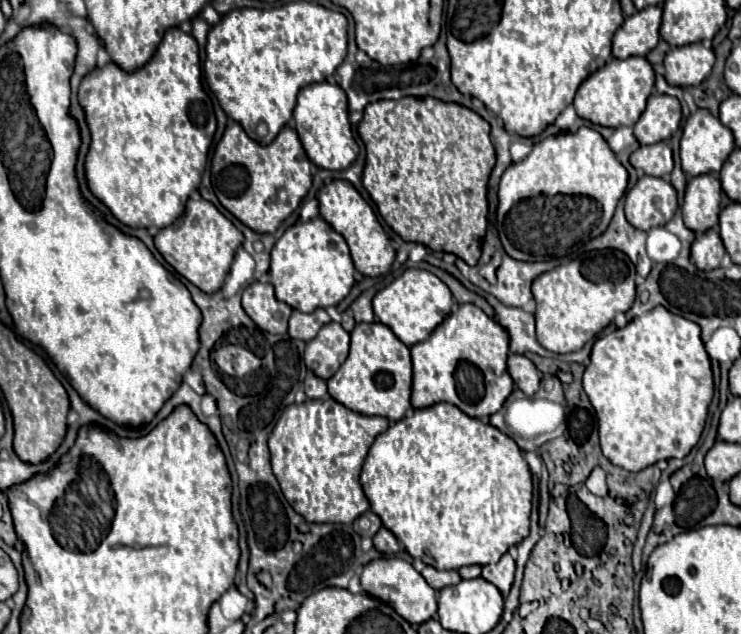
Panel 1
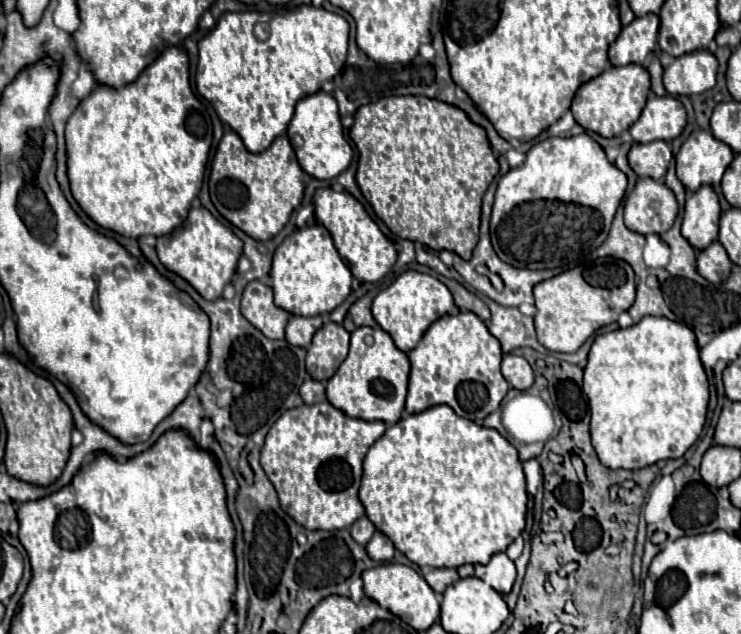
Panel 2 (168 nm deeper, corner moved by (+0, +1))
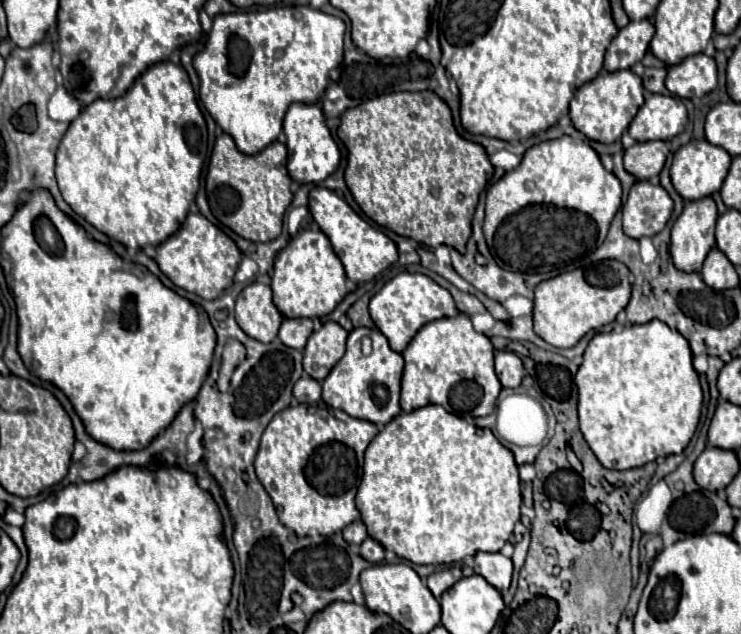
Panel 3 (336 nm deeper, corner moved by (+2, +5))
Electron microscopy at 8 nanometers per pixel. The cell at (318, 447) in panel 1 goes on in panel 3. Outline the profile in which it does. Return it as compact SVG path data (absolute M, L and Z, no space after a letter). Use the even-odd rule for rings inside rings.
M322 400L310 406L298 404L296 408L286 408L276 414L262 434L254 466L258 480L262 482L264 490L276 506L280 522L294 530L298 536L332 536L356 518L360 518L360 512L354 504L354 496L362 480L364 450L376 434L378 428L372 422L352 418L342 410L330 408Z

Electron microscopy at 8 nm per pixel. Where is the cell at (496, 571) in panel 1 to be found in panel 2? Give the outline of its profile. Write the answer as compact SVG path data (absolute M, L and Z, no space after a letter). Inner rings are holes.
M494 554L488 564L476 564L476 576L506 596L516 580L516 566L506 554Z

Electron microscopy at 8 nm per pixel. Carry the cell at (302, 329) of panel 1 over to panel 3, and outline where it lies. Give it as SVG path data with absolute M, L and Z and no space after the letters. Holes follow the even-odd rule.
M286 318L278 330L278 338L284 346L304 350L308 336L312 334L312 320L310 318Z

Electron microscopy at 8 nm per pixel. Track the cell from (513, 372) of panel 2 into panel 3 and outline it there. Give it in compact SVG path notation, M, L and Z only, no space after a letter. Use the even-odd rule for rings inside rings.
M496 350L494 352L494 368L500 384L504 388L518 388L524 378L522 360L508 350Z

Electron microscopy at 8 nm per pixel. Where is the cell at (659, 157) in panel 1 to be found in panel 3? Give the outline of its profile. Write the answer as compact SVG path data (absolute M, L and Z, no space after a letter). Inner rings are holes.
M650 140L650 142L636 142L632 148L624 154L624 168L632 176L640 180L648 180L652 176L658 176L668 156L668 146L662 140Z

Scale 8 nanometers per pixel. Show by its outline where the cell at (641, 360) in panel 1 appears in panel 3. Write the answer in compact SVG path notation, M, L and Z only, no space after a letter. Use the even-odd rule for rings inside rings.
M660 320L626 326L620 332L596 334L584 352L584 362L574 382L578 388L580 431L604 468L628 470L654 462L658 456L682 454L696 432L702 398L700 380L692 366L692 352L688 340Z

